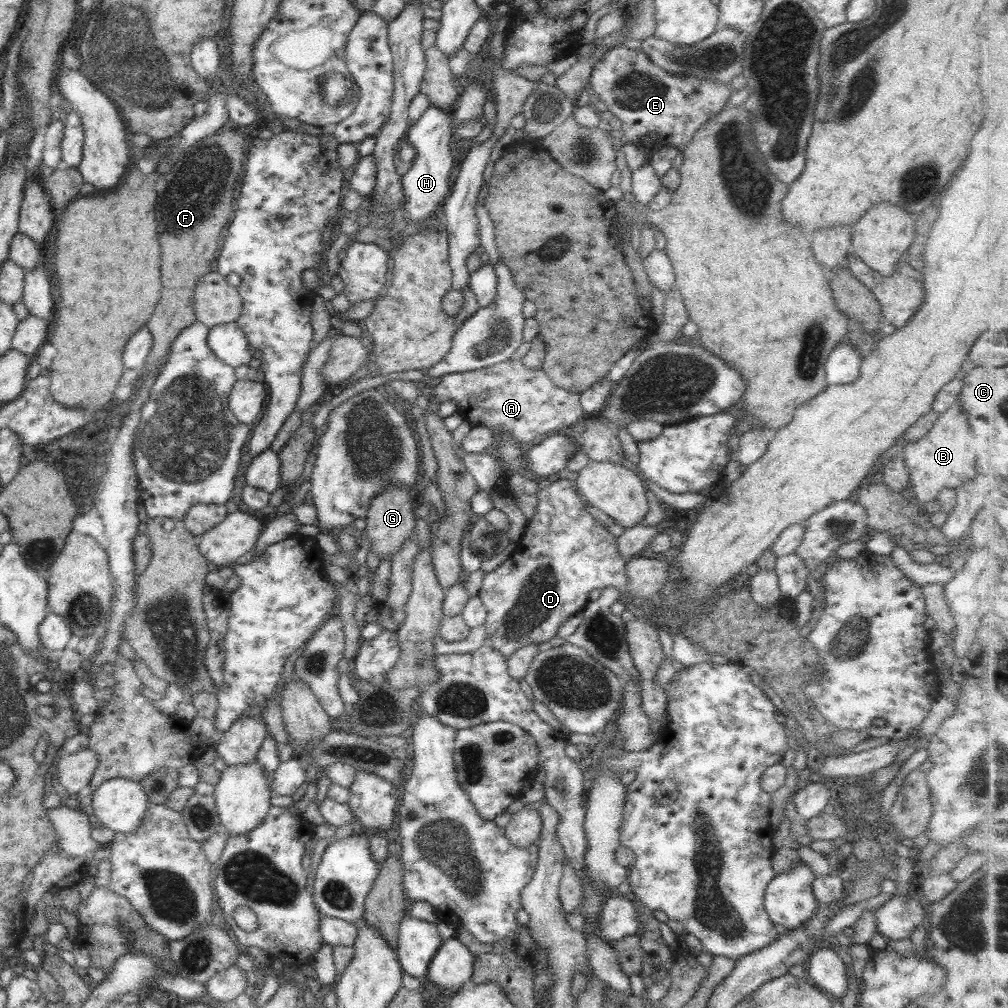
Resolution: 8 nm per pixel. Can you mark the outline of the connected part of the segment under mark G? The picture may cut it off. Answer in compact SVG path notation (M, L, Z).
M388 485L383 492L380 491L369 504L368 514L365 518L365 531L370 539L370 548L376 552L380 559L390 559L398 552L403 542L415 534L414 509L415 498L412 493L398 485Z

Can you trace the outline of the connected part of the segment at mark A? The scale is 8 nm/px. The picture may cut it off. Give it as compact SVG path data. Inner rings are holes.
M508 359L486 368L475 371L466 371L441 376L439 384L434 387L434 405L439 405L446 400L454 400L456 402L456 414L461 416L463 420L467 420L473 426L486 426L492 430L503 430L507 434L511 434L517 442L521 442L522 446L527 450L531 446L538 444L545 439L548 432L554 430L568 429L574 423L578 423L587 417L584 414L580 404L580 393L568 392L558 388L550 377L542 368L529 369L524 366L520 360Z

